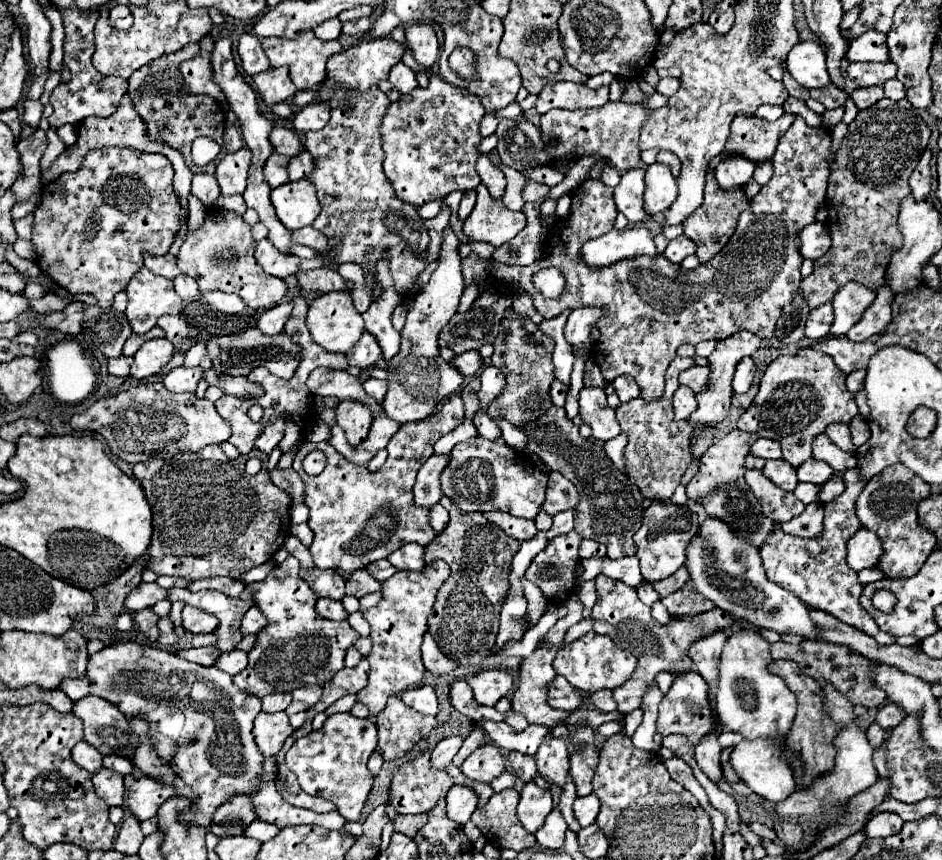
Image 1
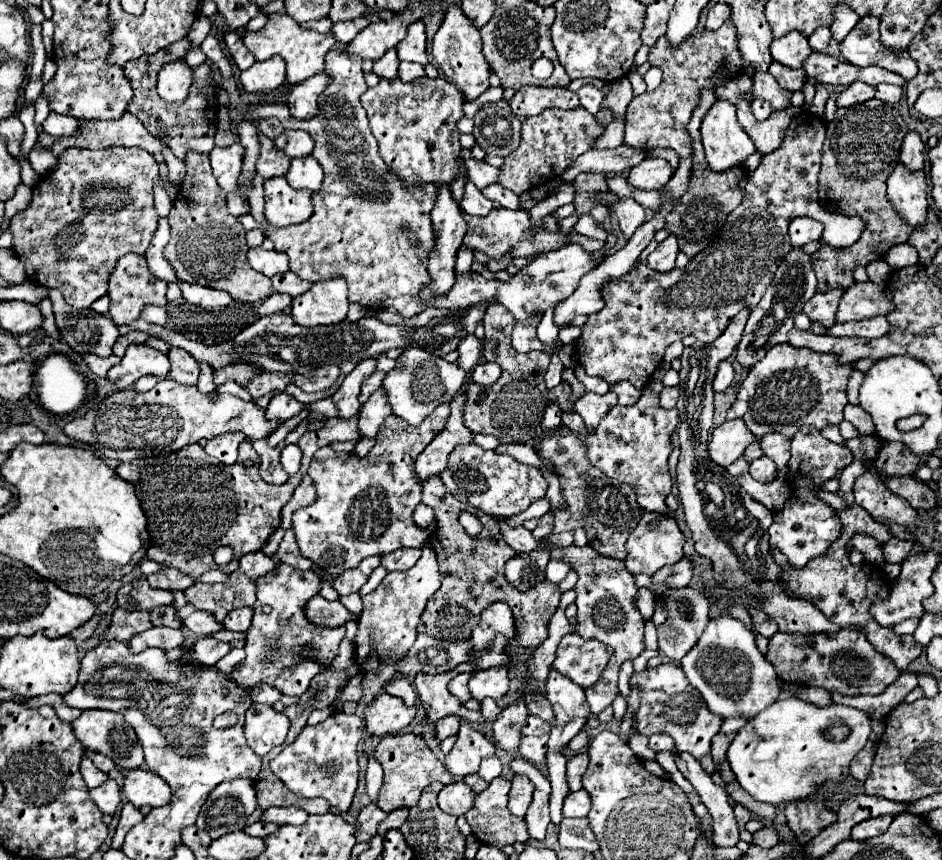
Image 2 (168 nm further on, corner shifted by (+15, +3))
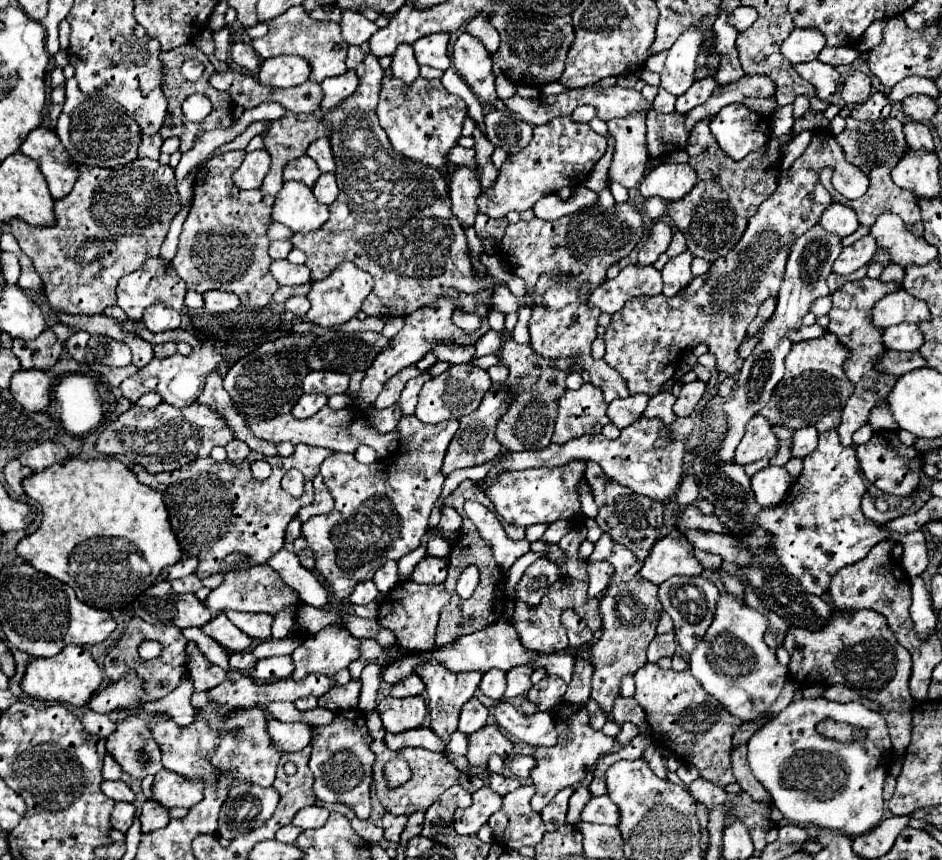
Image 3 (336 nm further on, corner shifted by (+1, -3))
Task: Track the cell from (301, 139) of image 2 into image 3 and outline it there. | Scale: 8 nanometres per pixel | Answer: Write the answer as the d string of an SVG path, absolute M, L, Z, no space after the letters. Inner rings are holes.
M320 138L318 142L314 142L314 146L310 146L306 154L318 164L320 172L334 172L336 166L334 166L334 156L328 138Z

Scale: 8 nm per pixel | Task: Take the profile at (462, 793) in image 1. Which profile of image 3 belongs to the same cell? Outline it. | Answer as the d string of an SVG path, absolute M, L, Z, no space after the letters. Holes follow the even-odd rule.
M488 786L474 792L472 800L474 804L470 808L456 808L452 814L452 826L458 834L476 834L502 806L502 796L494 794Z

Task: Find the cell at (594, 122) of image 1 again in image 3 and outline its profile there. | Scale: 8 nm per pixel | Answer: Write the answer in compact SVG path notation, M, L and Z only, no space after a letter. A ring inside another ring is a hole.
M570 116L554 118L544 126L534 126L534 138L526 150L512 154L502 164L496 184L476 198L480 214L490 218L504 218L508 212L528 210L540 198L558 192L564 186L576 188L586 182L594 164L606 152L606 138L596 134L588 124L578 124Z

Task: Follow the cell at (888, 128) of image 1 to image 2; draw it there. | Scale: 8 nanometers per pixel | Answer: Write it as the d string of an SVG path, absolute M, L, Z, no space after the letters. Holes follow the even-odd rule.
M872 98L864 104L838 108L836 118L828 122L822 148L822 170L818 176L820 204L826 210L838 212L842 216L860 216L866 226L858 242L848 248L832 248L820 240L820 248L812 254L818 292L852 286L852 272L858 266L866 266L872 260L884 258L892 246L906 242L912 234L912 228L898 218L890 200L886 198L886 180L892 174L892 168L896 168L900 162L900 144L906 130L908 124L900 116L898 106L884 104L878 98Z

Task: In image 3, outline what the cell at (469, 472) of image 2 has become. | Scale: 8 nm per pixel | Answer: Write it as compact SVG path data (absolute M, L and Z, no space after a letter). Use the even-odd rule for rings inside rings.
M574 460L558 468L530 468L520 472L504 472L498 476L496 484L488 486L484 492L492 498L496 506L496 514L510 524L530 526L538 522L552 524L556 520L568 520L572 526L578 526L582 524L578 484L586 482L584 466L586 462Z

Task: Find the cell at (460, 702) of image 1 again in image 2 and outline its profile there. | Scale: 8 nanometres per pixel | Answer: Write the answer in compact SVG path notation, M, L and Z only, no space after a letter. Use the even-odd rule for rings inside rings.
M458 674L456 678L452 678L450 682L448 682L448 690L462 702L462 704L466 704L472 696L470 696L470 692L468 692L468 680L470 680L470 674Z

